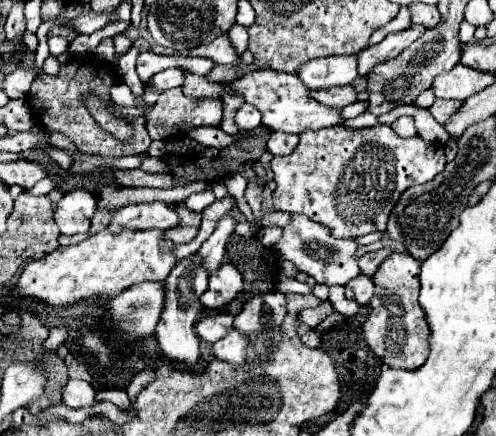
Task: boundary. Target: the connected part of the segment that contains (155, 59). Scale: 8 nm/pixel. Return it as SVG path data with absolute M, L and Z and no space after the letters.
M146 51L146 53L140 53L136 71L138 71L138 77L144 83L148 83L156 73L160 73L168 67L186 67L188 69L188 57L184 57L184 55L156 55L152 51Z

